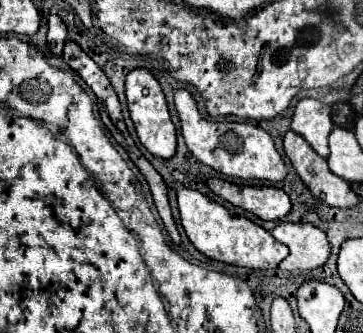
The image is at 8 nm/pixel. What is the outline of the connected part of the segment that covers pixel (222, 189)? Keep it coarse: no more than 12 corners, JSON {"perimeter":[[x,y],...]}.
{"perimeter":[[223,178],[205,184],[223,200],[261,220],[291,210],[281,188],[237,186]]}

